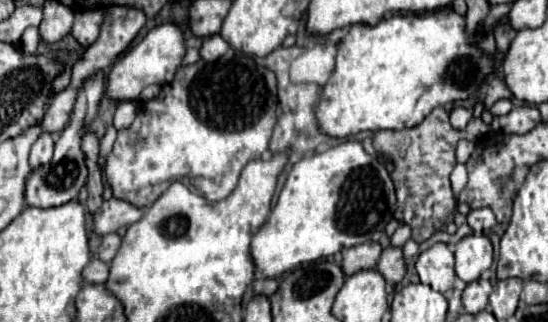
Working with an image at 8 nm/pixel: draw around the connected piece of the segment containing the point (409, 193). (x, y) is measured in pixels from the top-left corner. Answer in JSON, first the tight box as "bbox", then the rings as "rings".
{"bbox":[373,108,461,244],"rings":[[[435,108],[421,124],[407,130],[379,130],[373,136],[373,146],[381,162],[391,162],[395,168],[391,180],[397,192],[397,208],[393,218],[399,224],[411,226],[411,238],[421,244],[441,230],[457,208],[457,196],[453,194],[449,174],[457,164],[455,148],[461,140],[461,132],[449,124],[449,112]]]}

